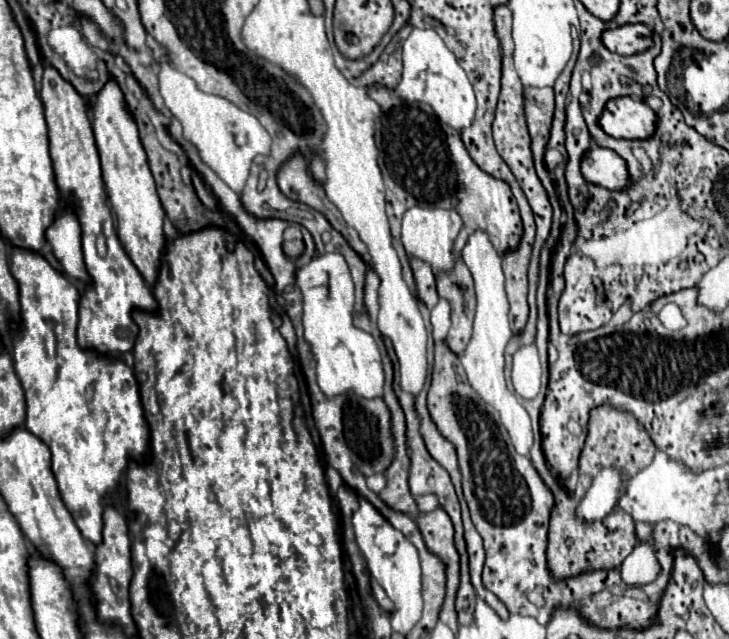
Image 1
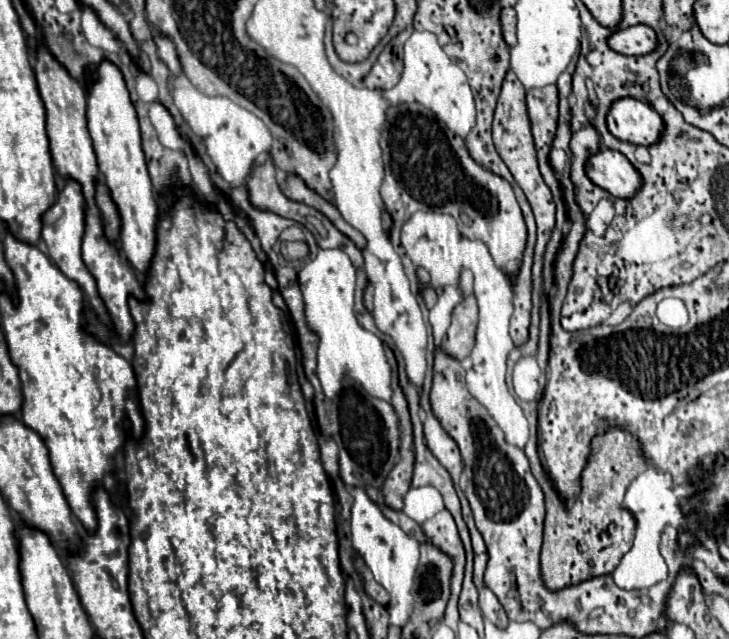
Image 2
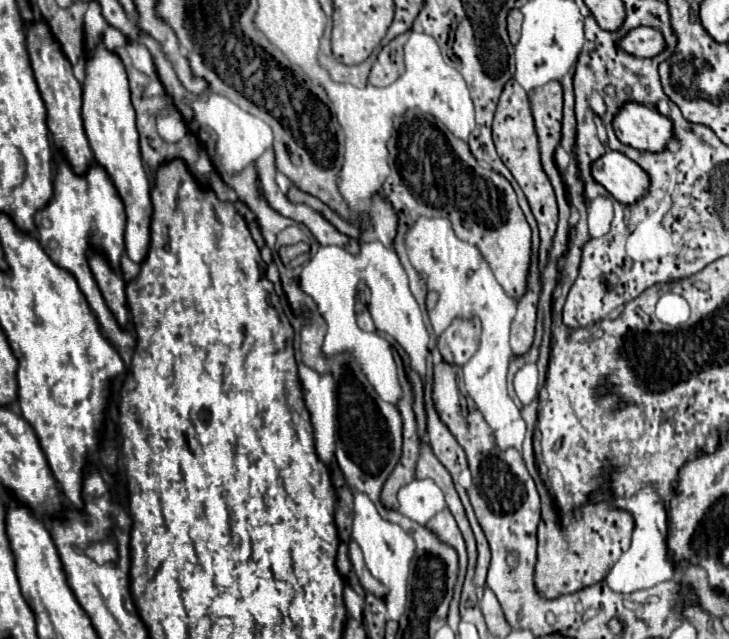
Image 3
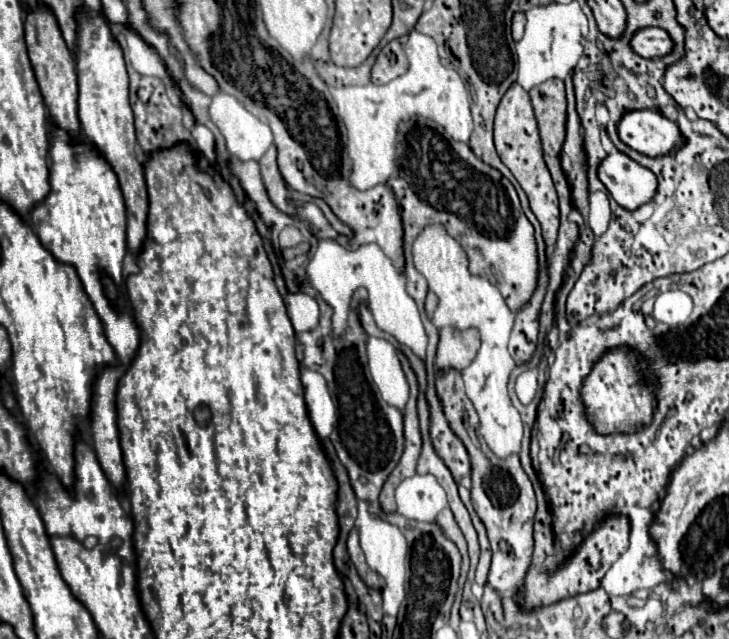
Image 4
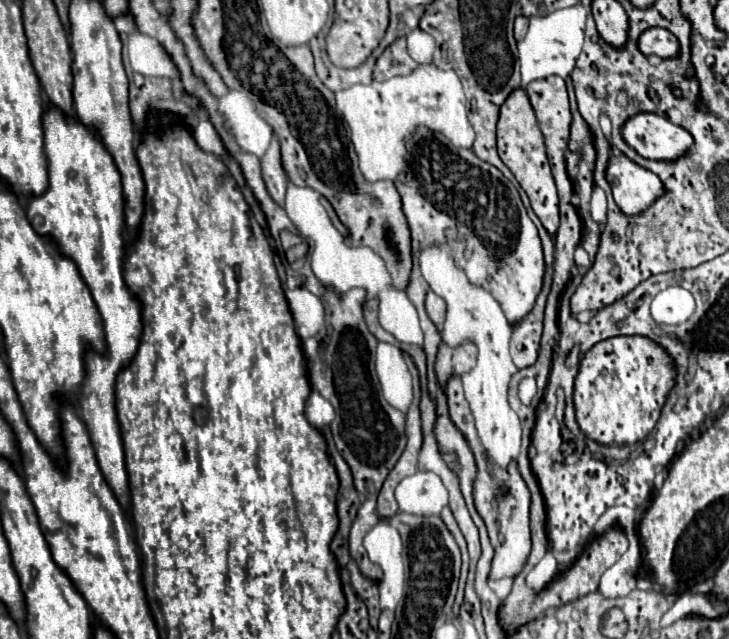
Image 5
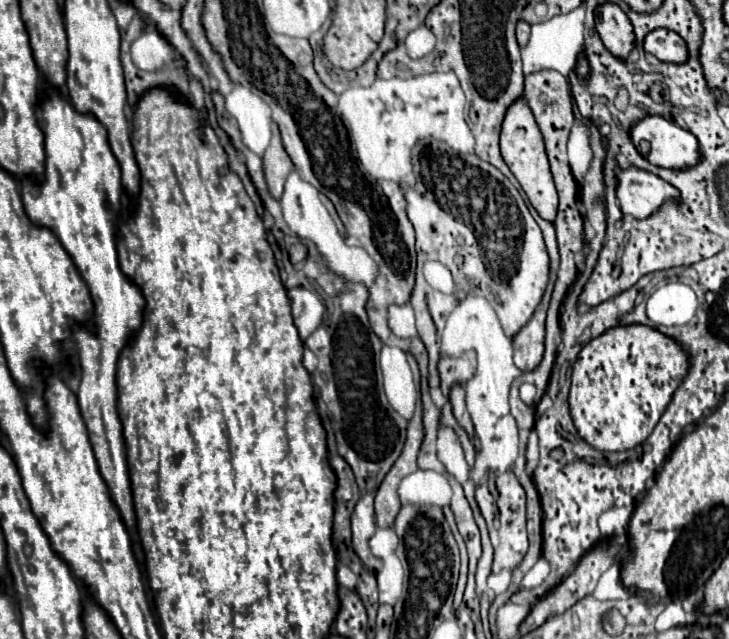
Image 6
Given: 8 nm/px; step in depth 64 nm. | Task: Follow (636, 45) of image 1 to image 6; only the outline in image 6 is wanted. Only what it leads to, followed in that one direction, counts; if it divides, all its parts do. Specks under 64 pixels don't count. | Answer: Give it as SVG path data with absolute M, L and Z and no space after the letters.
M656 28L646 34L644 50L648 54L654 54L662 62L674 62L674 64L684 62L688 56L684 40L676 32L664 28Z

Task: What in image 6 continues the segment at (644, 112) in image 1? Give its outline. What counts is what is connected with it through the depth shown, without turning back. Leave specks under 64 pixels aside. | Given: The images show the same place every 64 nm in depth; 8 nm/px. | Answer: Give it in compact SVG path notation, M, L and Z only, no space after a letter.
M644 116L630 128L630 138L636 150L640 148L640 142L646 140L650 144L650 152L646 158L662 168L688 168L696 162L700 162L700 150L698 150L698 140L694 138L692 132L680 128L678 124L666 120L664 116Z

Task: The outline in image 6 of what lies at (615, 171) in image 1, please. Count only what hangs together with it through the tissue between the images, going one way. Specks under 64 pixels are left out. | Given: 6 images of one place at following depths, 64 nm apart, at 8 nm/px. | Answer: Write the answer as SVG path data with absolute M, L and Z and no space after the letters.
M636 166L616 170L616 198L624 214L634 218L648 218L668 198L678 198L678 192L652 172Z

